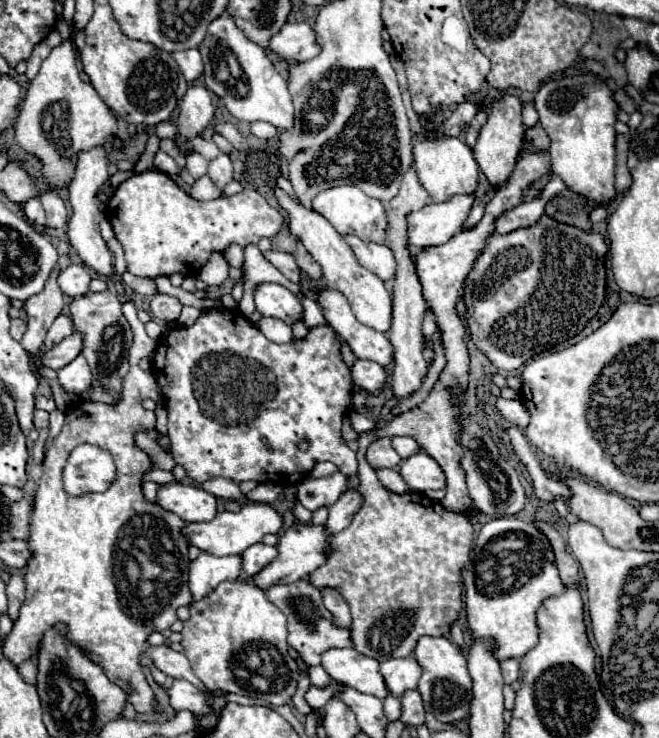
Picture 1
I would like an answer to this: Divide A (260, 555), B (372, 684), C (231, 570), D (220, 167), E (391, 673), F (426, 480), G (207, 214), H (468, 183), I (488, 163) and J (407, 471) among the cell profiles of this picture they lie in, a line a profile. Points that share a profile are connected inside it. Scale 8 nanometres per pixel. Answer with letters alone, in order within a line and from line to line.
A
B
C
D
E
F J
G
H
I

